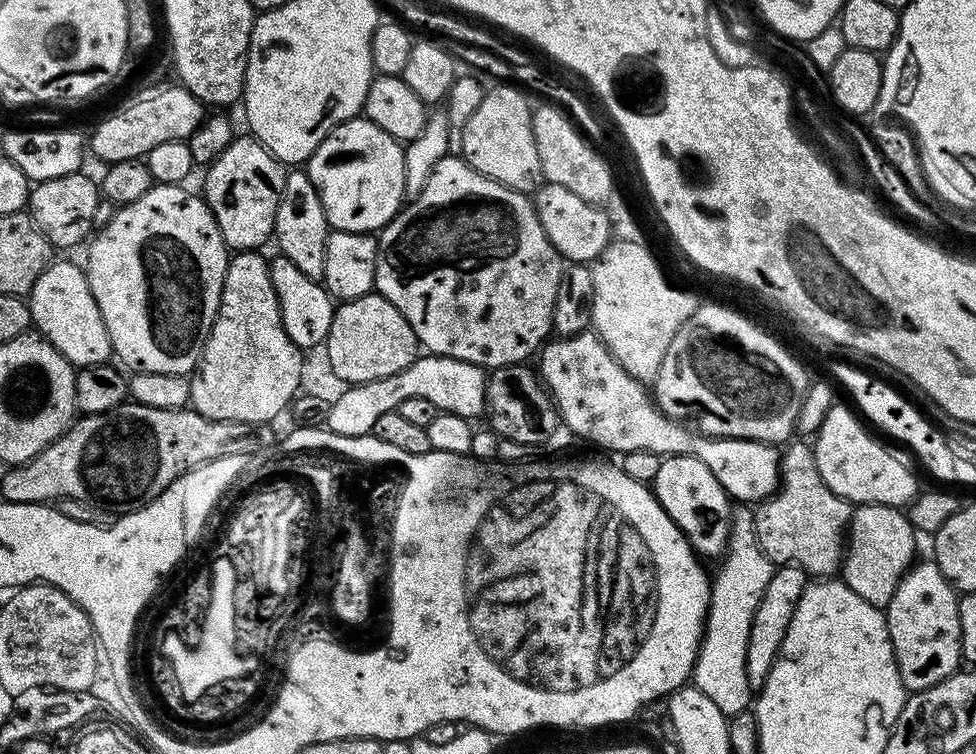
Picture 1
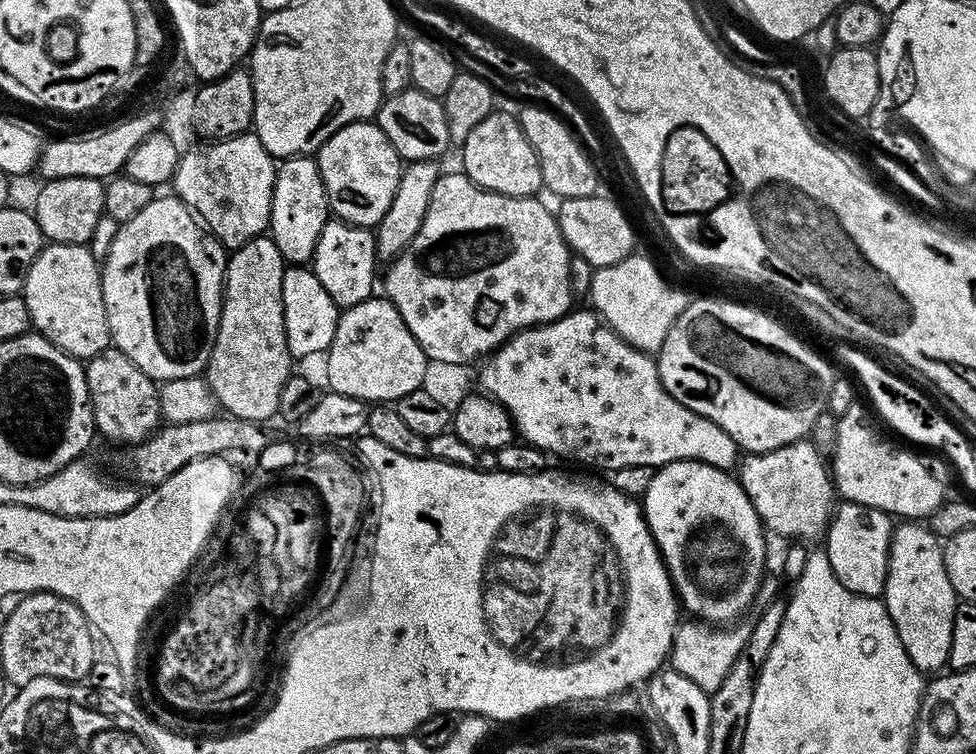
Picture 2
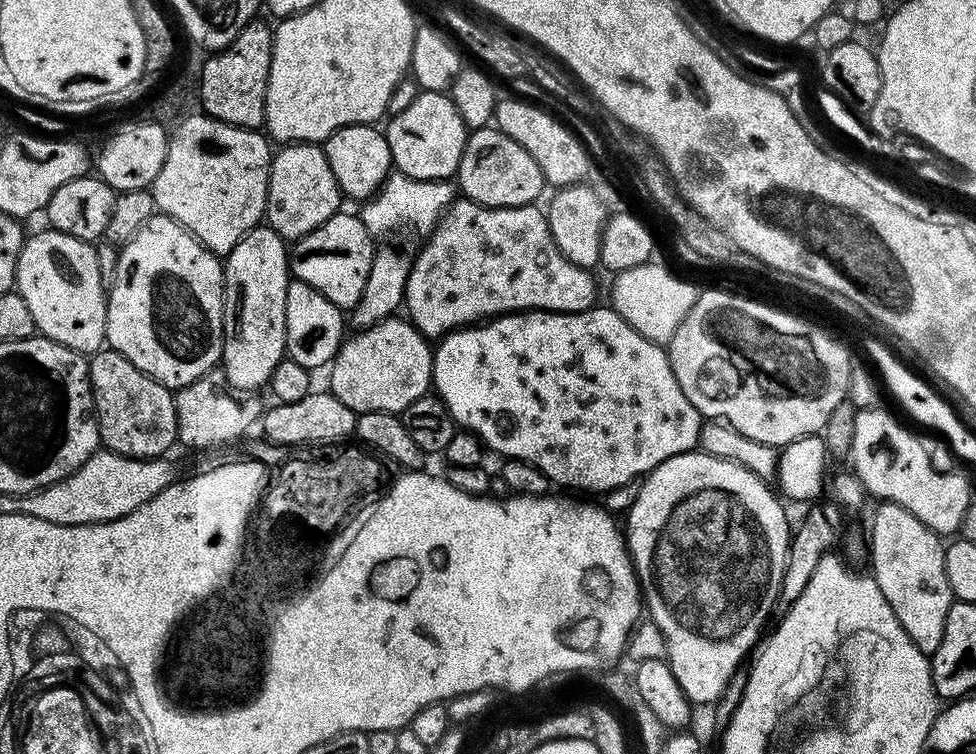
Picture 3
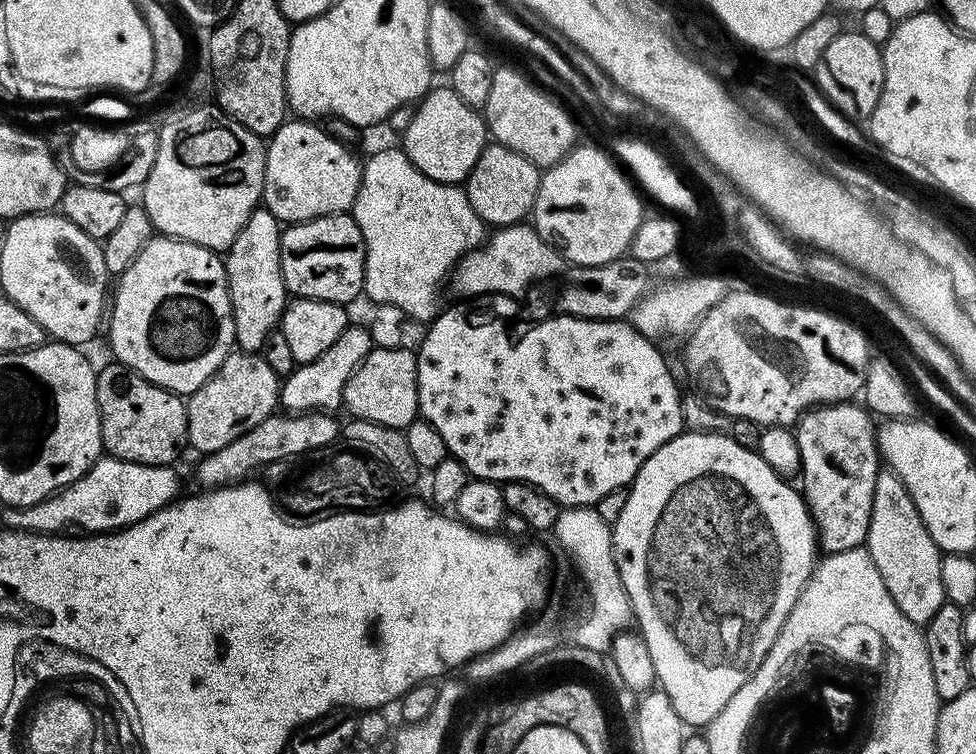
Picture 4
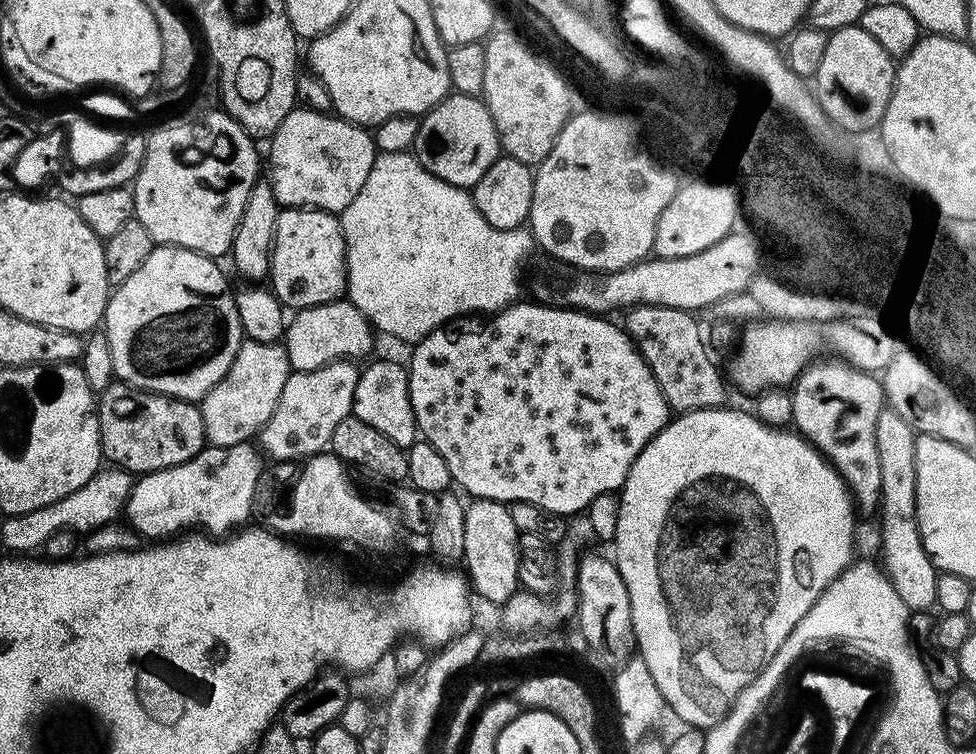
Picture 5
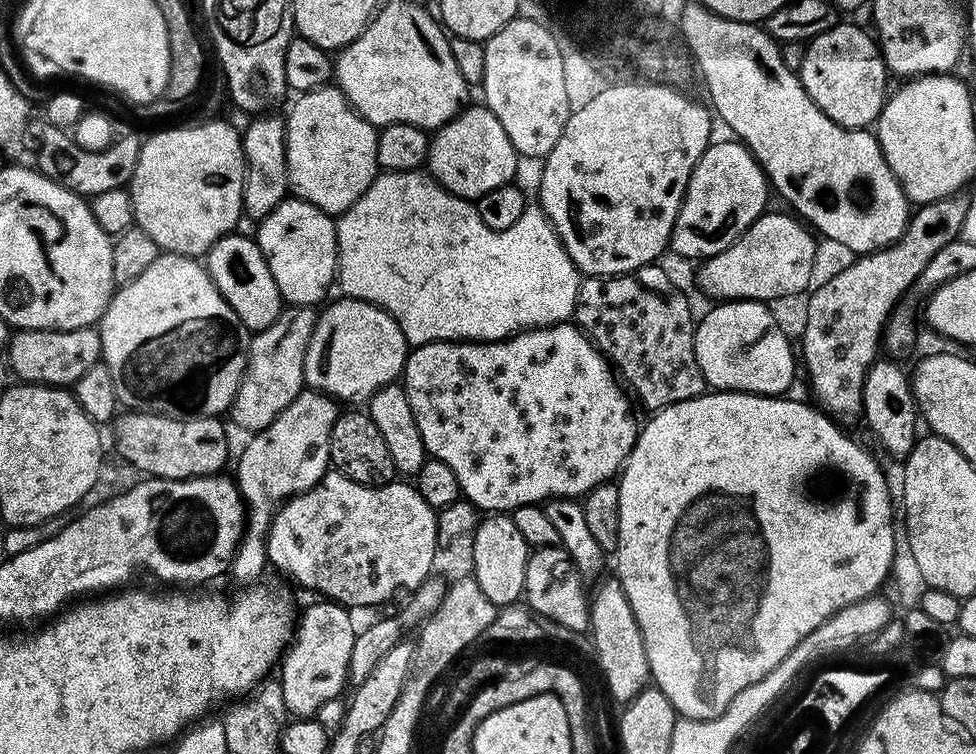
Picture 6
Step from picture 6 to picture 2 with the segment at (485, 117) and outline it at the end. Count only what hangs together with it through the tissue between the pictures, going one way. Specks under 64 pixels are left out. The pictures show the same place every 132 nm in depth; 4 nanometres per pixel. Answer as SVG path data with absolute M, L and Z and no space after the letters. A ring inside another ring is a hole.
M415 86L387 97L377 110L374 123L380 127L382 134L386 134L386 138L390 138L394 150L398 150L404 162L434 160L443 157L443 152L450 148L443 103L435 96L420 92Z

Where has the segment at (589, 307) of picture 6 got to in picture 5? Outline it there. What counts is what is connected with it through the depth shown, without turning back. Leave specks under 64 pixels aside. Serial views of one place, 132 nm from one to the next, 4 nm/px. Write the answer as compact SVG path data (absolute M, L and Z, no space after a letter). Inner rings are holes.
M638 304L627 309L627 311L623 313L623 316L624 320L622 319L622 327L624 331L627 332L629 336L631 336L633 344L636 345L636 348L642 354L642 358L650 366L650 370L654 374L654 378L658 382L658 386L660 387L660 389L662 390L662 394L666 398L668 407L673 413L683 414L686 412L693 412L694 410L706 410L707 408L725 407L727 400L724 399L726 399L728 396L727 390L724 389L725 377L722 375L722 372L722 377L720 377L720 372L718 369L716 369L715 362L712 361L710 357L708 357L708 348L706 345L704 345L704 336L702 333L700 333L700 324L698 321L696 321L697 317L693 315L693 313L687 312L686 310L678 310L677 308L671 308L670 306L658 306L657 304Z

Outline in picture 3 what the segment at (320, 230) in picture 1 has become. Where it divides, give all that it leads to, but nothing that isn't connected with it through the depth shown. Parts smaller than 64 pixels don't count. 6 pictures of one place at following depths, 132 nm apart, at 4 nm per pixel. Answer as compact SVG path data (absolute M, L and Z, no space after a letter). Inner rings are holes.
M319 143L285 144L275 149L268 175L268 201L264 211L267 227L275 230L285 242L300 240L318 226L322 226L322 222L341 211L340 200L342 201L342 193L338 186L338 178L334 178L334 170L330 170L330 162Z

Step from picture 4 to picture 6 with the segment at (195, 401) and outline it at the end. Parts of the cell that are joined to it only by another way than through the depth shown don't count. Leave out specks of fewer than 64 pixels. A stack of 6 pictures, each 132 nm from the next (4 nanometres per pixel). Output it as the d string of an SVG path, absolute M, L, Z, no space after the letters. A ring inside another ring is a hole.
M288 306L280 311L278 318L266 330L255 333L248 345L248 365L244 371L242 382L236 391L236 397L230 409L230 417L240 428L245 428L248 434L262 432L294 402L294 398L305 387L304 383L304 359L306 358L306 346L310 346L310 334L314 334L317 309L312 306Z

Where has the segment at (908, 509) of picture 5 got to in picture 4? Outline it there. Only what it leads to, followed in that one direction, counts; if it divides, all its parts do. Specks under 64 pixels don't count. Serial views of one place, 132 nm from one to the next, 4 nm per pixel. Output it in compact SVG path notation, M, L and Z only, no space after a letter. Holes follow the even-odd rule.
M882 470L874 482L874 506L866 547L898 610L902 610L910 622L927 626L946 603L942 590L942 553L934 538L930 538L930 530L926 530L902 478L891 470Z

